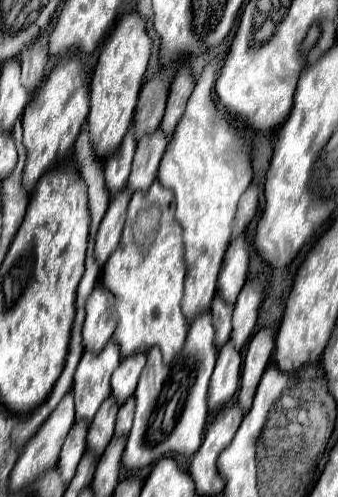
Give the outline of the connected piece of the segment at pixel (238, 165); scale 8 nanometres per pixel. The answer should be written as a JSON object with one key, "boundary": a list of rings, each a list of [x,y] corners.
{"boundary":[[[210,61],[196,81],[186,111],[166,147],[158,169],[160,185],[172,189],[174,193],[176,219],[182,227],[186,263],[182,313],[188,323],[194,319],[194,315],[210,309],[212,297],[216,293],[216,277],[232,235],[236,203],[252,181],[250,147],[246,139],[242,139],[216,109],[212,97],[216,77],[218,65],[216,61]]]}

